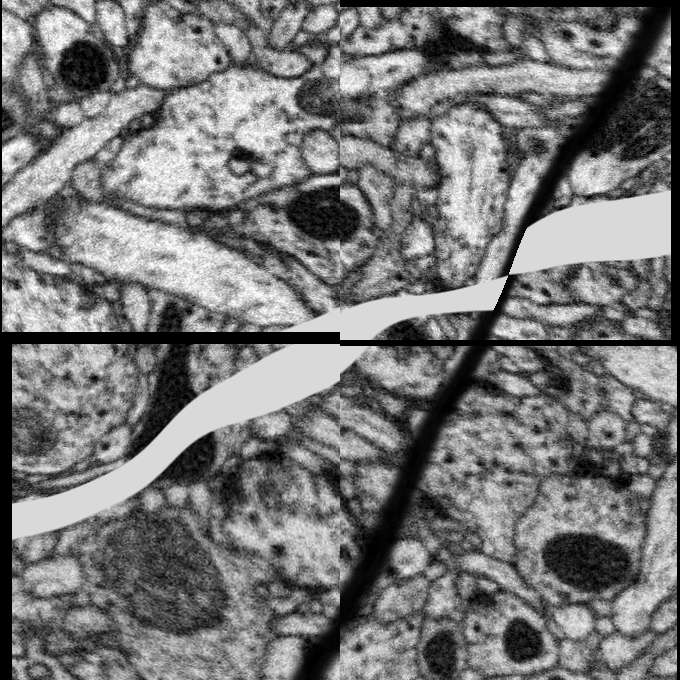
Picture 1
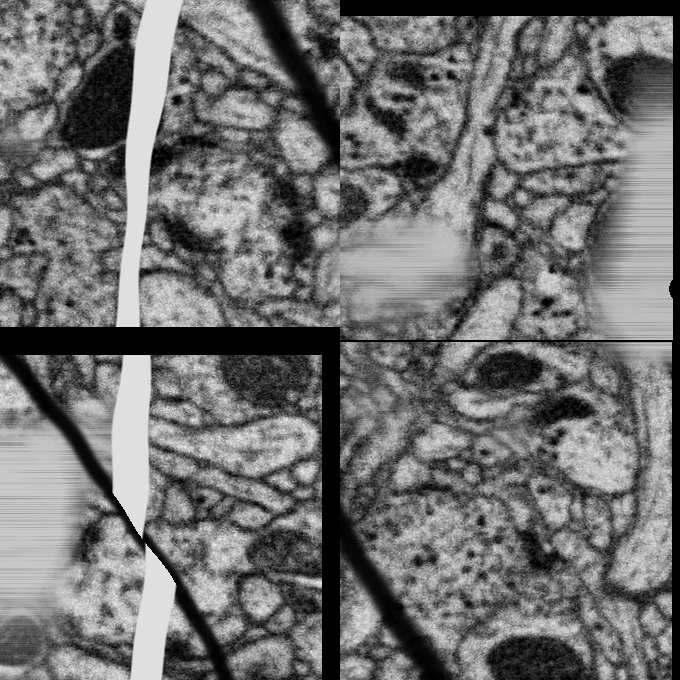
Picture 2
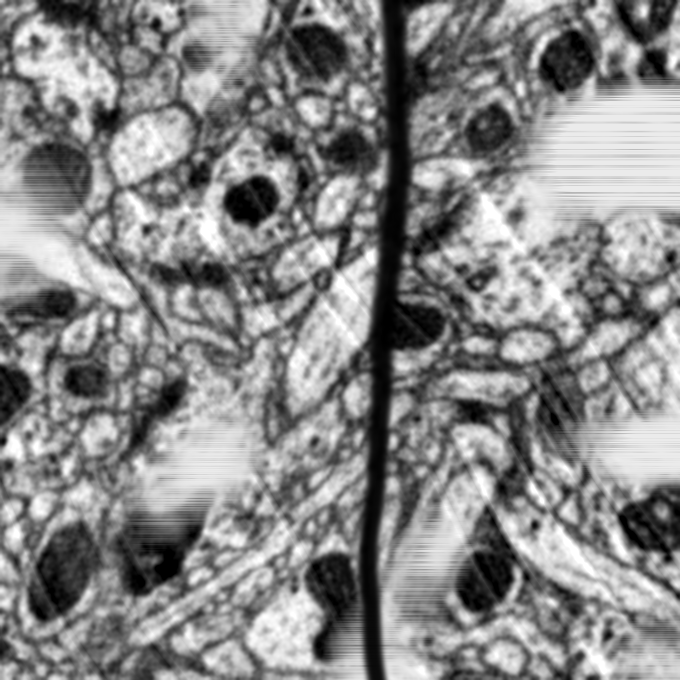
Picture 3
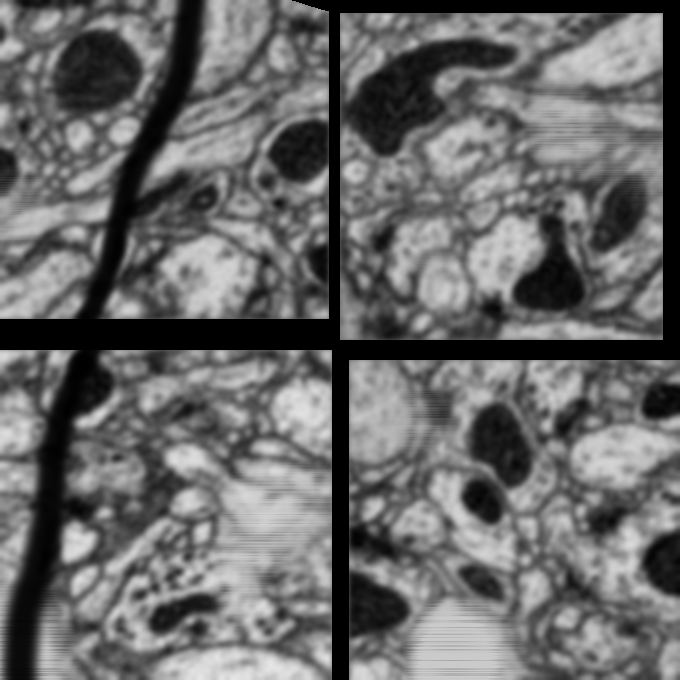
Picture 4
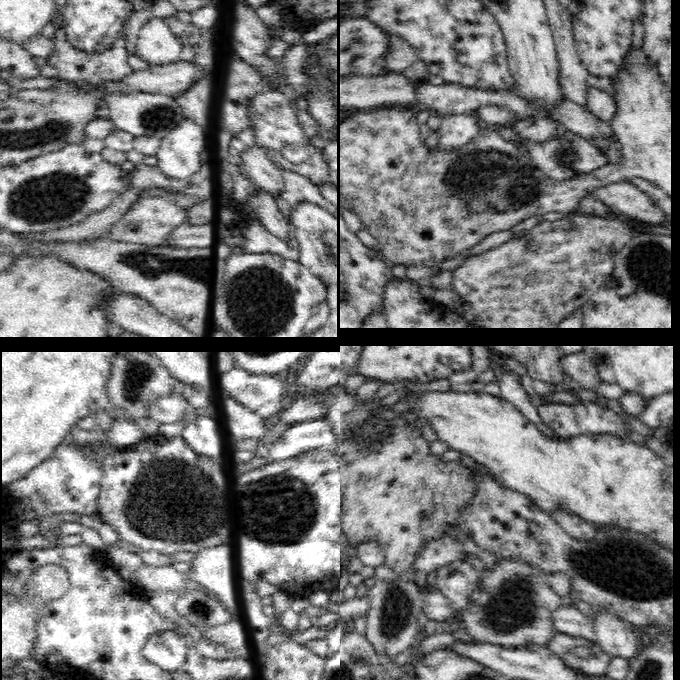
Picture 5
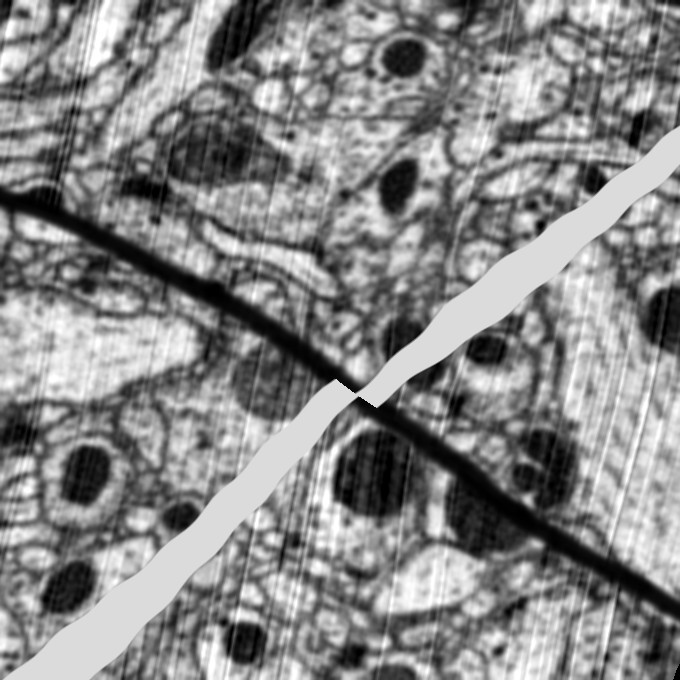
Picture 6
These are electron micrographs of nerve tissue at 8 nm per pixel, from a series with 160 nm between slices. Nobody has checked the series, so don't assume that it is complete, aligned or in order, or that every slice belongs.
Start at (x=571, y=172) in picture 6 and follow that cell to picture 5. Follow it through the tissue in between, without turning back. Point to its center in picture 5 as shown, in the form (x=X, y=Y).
(x=178, y=156)

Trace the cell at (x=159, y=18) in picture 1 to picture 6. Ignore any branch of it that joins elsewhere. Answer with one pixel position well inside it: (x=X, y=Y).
(x=521, y=88)

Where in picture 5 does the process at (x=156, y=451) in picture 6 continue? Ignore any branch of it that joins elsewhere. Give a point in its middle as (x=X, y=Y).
(x=431, y=556)

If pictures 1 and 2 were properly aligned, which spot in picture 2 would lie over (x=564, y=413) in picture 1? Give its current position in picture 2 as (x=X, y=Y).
(x=512, y=513)

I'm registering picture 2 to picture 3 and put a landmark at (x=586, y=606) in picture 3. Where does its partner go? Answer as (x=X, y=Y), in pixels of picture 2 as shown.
(x=504, y=160)

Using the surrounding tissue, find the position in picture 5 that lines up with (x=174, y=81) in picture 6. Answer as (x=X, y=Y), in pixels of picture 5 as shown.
(x=557, y=129)

